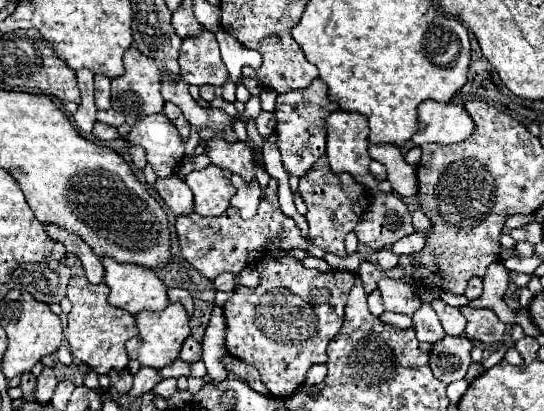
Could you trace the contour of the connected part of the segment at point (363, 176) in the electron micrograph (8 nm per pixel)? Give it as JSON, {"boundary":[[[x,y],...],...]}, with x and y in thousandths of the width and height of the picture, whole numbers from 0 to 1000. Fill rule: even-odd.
{"boundary":[[[632,268],[607,273],[607,282],[599,287],[599,380],[607,389],[610,418],[647,423],[647,433],[654,433],[654,443],[669,448],[669,462],[680,477],[691,477],[699,467],[721,467],[721,453],[713,448],[713,438],[695,438],[680,418],[684,384],[676,380],[676,297],[673,297],[673,282],[665,282],[658,273],[632,273]]]}

